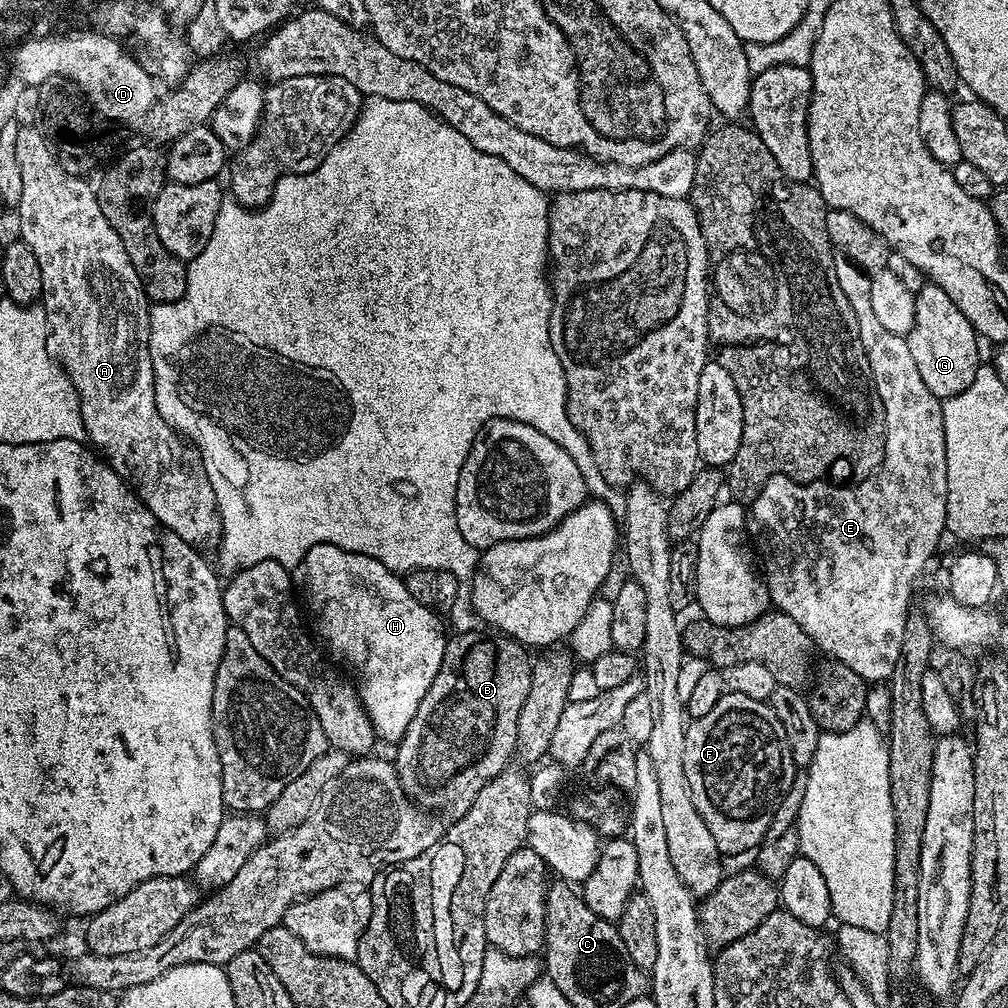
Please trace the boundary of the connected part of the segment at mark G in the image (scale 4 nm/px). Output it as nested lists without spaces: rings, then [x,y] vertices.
[[[925,282],[922,290],[916,293],[916,313],[914,326],[906,337],[910,346],[910,355],[914,357],[914,366],[926,382],[926,390],[940,401],[962,394],[970,382],[974,382],[976,369],[981,367],[980,348],[976,345],[978,334],[970,326],[966,314],[950,302],[950,294],[937,284]]]

